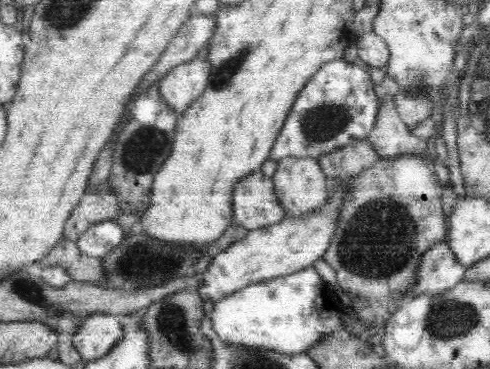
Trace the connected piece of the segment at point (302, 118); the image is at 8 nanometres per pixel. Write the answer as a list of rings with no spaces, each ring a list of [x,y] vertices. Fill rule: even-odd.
[[[344,59],[320,65],[298,93],[285,124],[272,146],[270,157],[308,156],[318,158],[360,139],[366,139],[375,126],[380,102],[374,93],[370,71]]]

